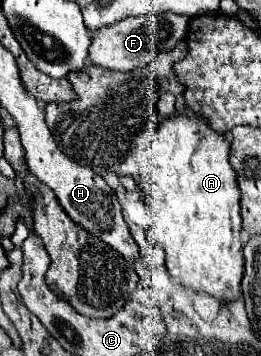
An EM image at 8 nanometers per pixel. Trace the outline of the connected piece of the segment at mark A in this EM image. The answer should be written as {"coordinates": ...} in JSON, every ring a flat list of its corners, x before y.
{"coordinates":[[174,114,174,118,166,118,160,122,158,126,158,132,156,132,156,140,146,148,146,174,140,188,144,190,146,194,146,204,150,206,152,210,152,216,154,216,154,222,152,222,152,234,156,236,158,244,164,248,166,252,166,268,172,276,178,276,182,280,182,284,190,290,196,290,196,292,208,292,210,296,222,300,222,302,232,302,236,298,240,298,240,280,242,280,242,274,244,274,244,256,242,256,242,244,240,244,240,228,242,228,242,218,240,218,240,190,238,190,238,182,236,182,236,170,230,166,230,142,210,130,210,124,202,118,202,116,188,116,188,114]]}

